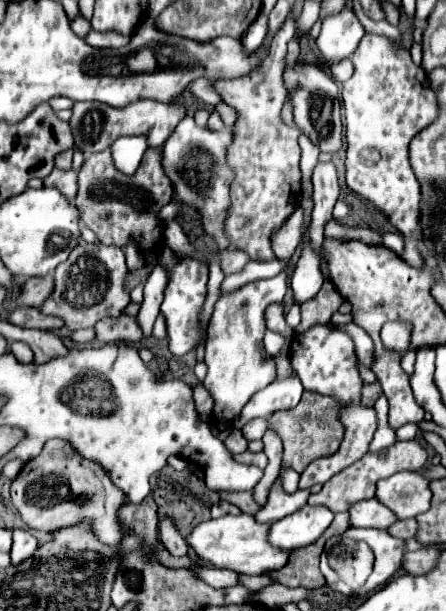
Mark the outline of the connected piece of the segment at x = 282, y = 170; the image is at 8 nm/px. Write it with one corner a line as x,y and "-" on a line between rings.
290,17
274,35
270,53
266,59
262,59
260,67
256,67
248,77
222,79
216,83
218,93
240,115
234,125
236,139
228,149
228,163
236,171
236,179
230,185
232,207
226,221
226,235
252,259
264,261
274,259
270,247
272,231
276,231
300,205
302,175
298,137
302,135
302,131
298,127
288,127
280,115
286,99
286,89
282,85
286,45
294,37
294,33
296,25
294,17

